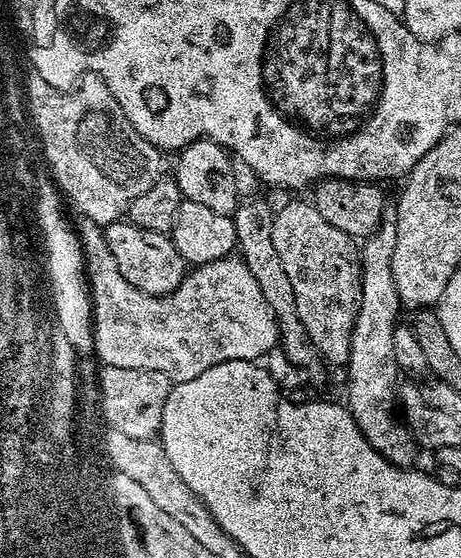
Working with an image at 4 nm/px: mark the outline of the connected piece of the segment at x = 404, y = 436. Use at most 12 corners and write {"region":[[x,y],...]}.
{"region":[[394,221],[360,245],[344,404],[386,461],[419,446],[396,412]]}

